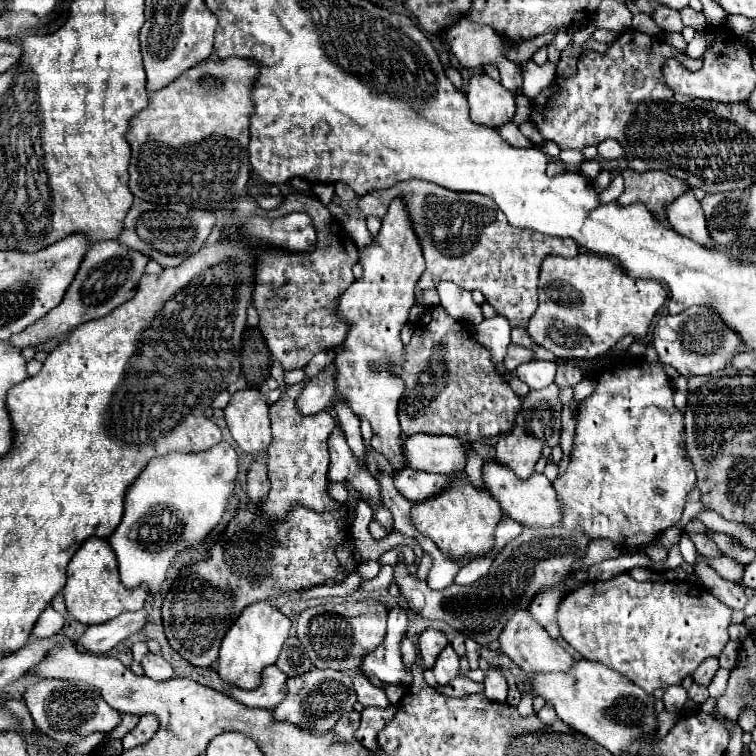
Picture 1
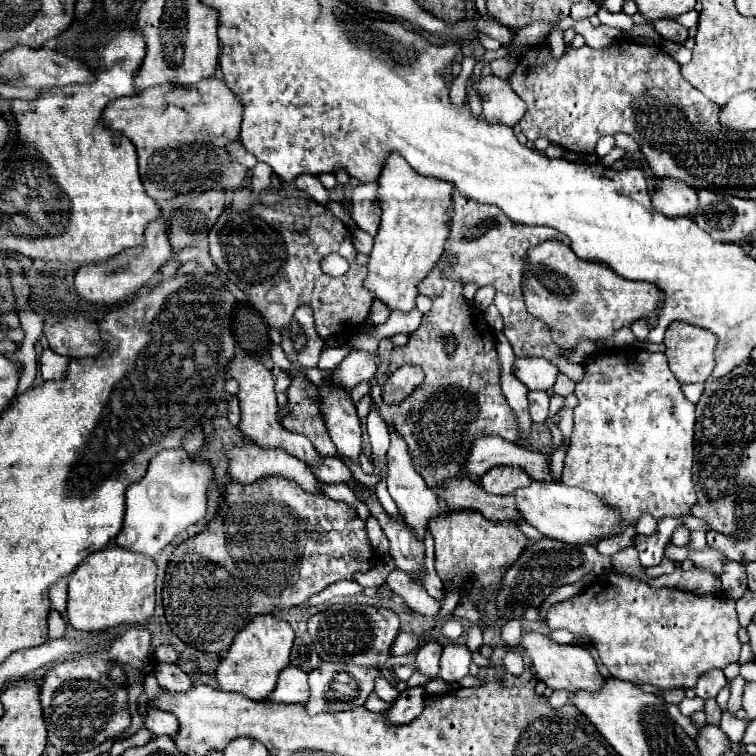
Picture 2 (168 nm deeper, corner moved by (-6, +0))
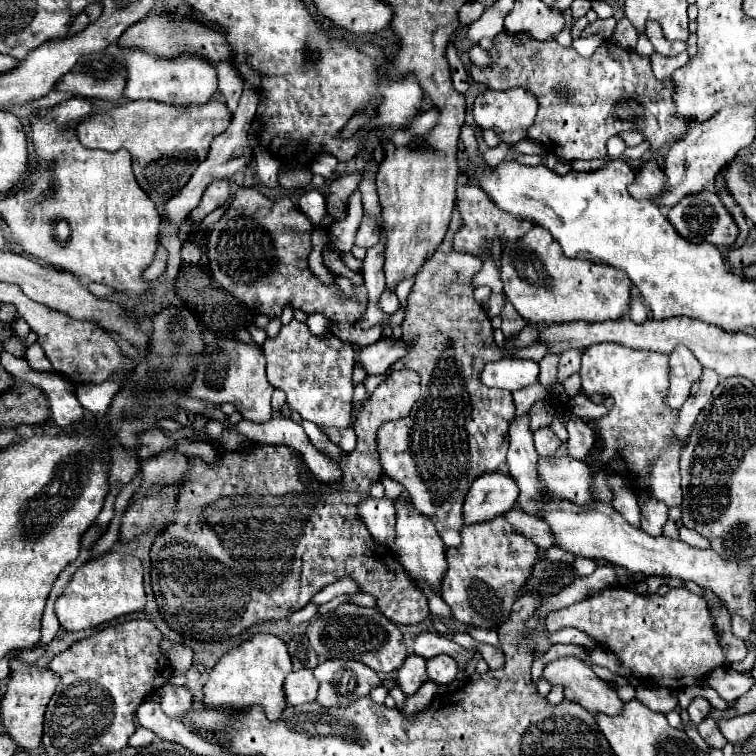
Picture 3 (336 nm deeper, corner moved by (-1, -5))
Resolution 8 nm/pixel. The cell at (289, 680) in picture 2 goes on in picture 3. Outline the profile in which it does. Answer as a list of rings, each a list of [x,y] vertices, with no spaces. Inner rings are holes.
[[[302,669],[302,671],[292,671],[286,677],[286,699],[288,705],[300,705],[300,703],[310,703],[316,699],[318,693],[318,681],[312,675],[310,669]]]

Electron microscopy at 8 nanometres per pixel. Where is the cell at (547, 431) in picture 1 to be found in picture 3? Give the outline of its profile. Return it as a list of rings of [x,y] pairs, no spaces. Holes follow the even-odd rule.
[[[484,473],[466,493],[462,517],[466,525],[484,523],[508,513],[518,499],[516,483],[502,473]]]

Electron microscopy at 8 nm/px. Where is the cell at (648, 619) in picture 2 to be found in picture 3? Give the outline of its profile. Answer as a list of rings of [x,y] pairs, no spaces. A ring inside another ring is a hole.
[[[626,587],[606,589],[570,607],[550,611],[546,627],[550,633],[564,627],[584,631],[594,637],[598,645],[616,653],[620,663],[630,667],[640,679],[670,689],[694,685],[712,669],[726,663],[706,601],[688,589],[670,589],[664,597],[638,595]]]

